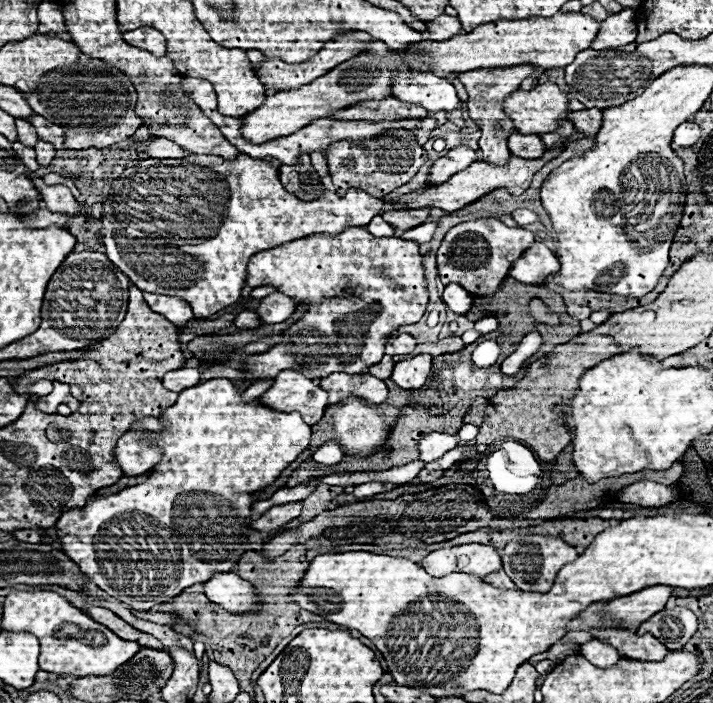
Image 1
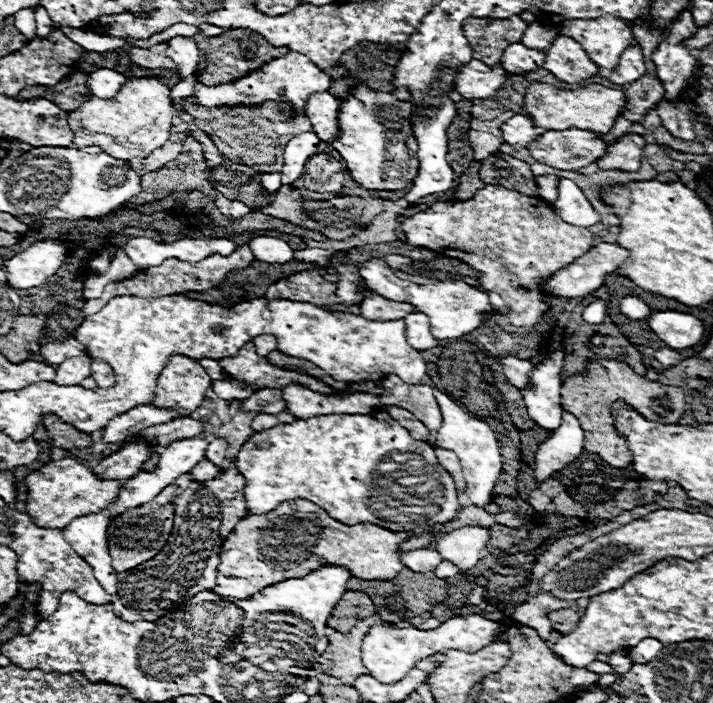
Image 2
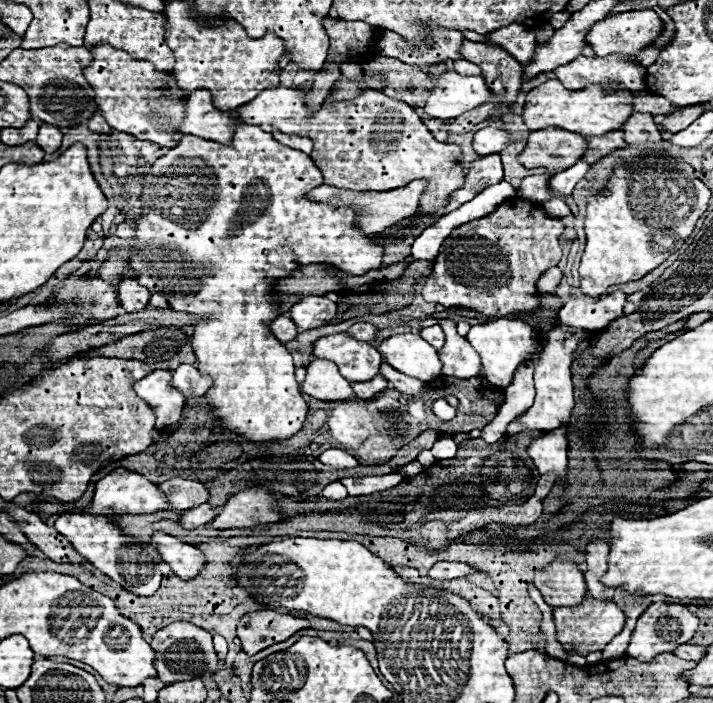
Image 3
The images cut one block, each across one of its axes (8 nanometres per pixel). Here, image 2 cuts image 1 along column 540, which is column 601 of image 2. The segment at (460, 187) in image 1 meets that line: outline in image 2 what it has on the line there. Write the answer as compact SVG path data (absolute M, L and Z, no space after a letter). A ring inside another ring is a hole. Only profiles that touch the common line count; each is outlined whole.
M624 134L614 144L610 144L610 150L606 150L606 154L596 160L596 164L606 170L620 168L626 172L636 172L644 158L644 146L646 146L644 136Z

